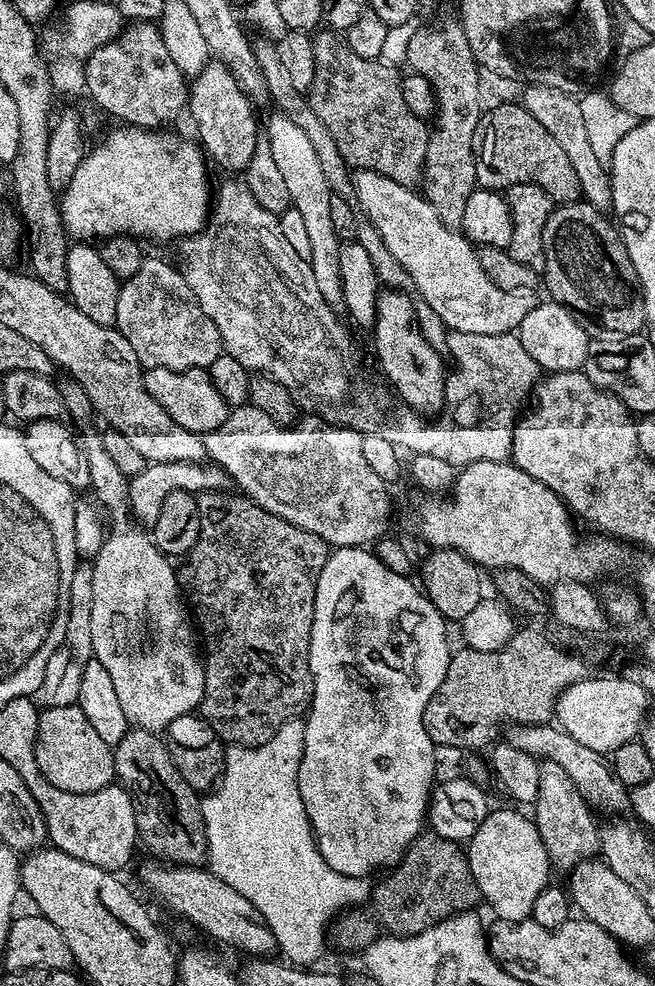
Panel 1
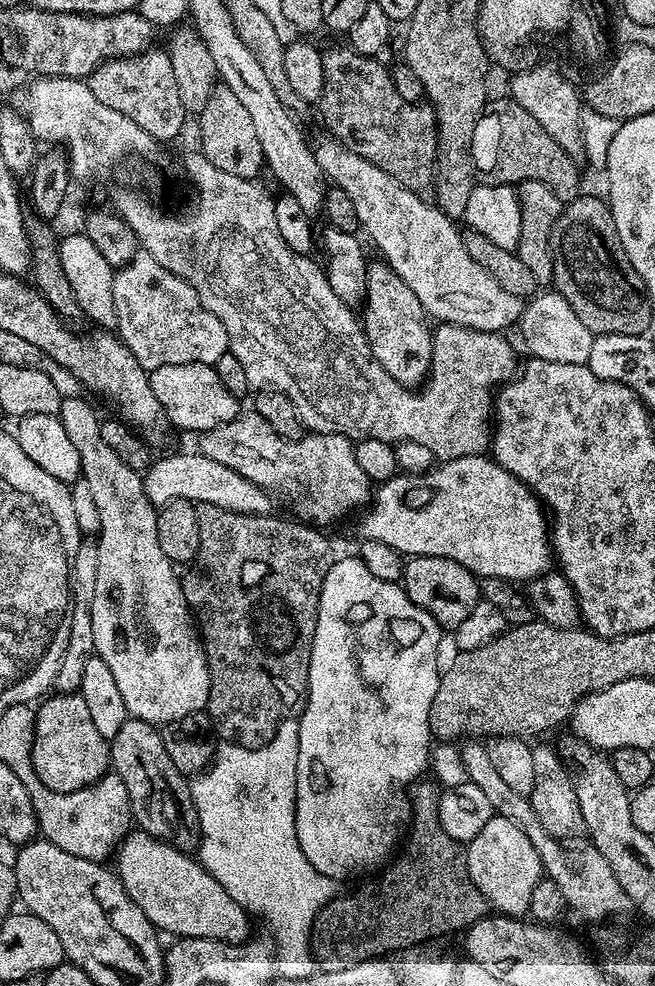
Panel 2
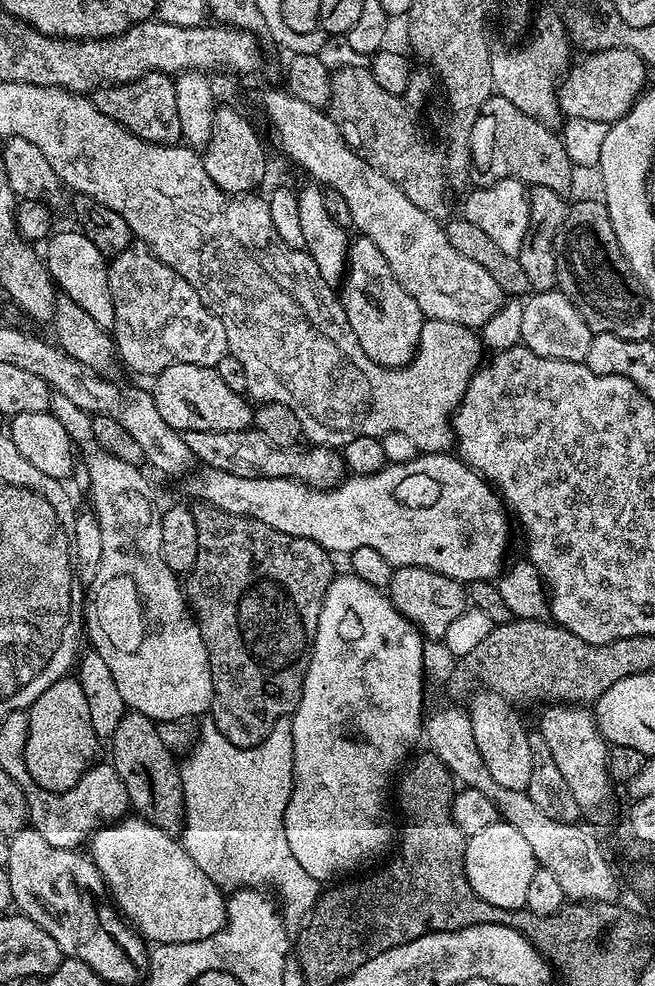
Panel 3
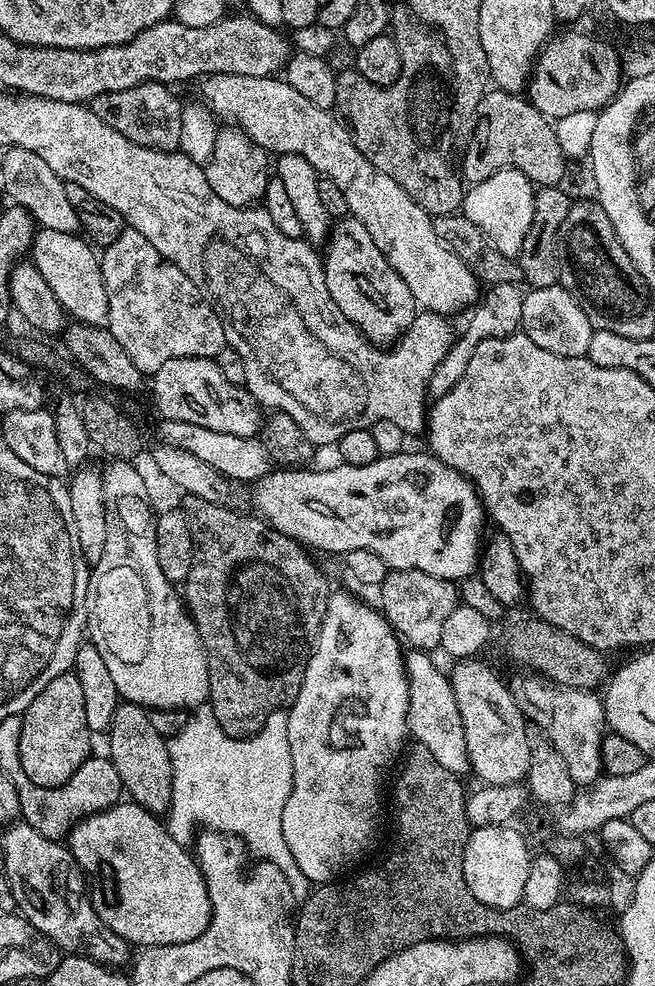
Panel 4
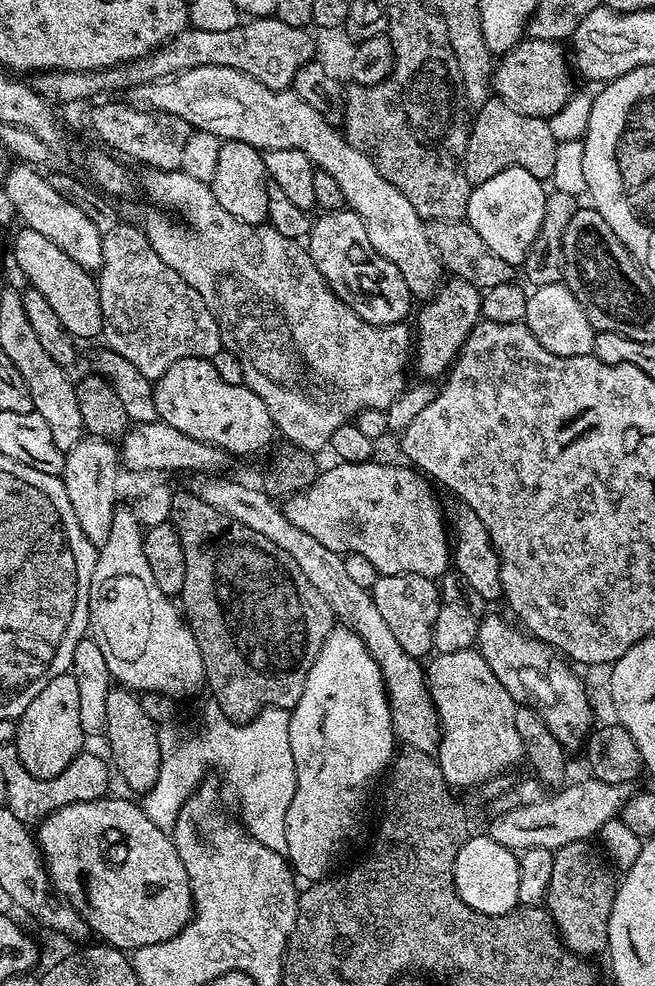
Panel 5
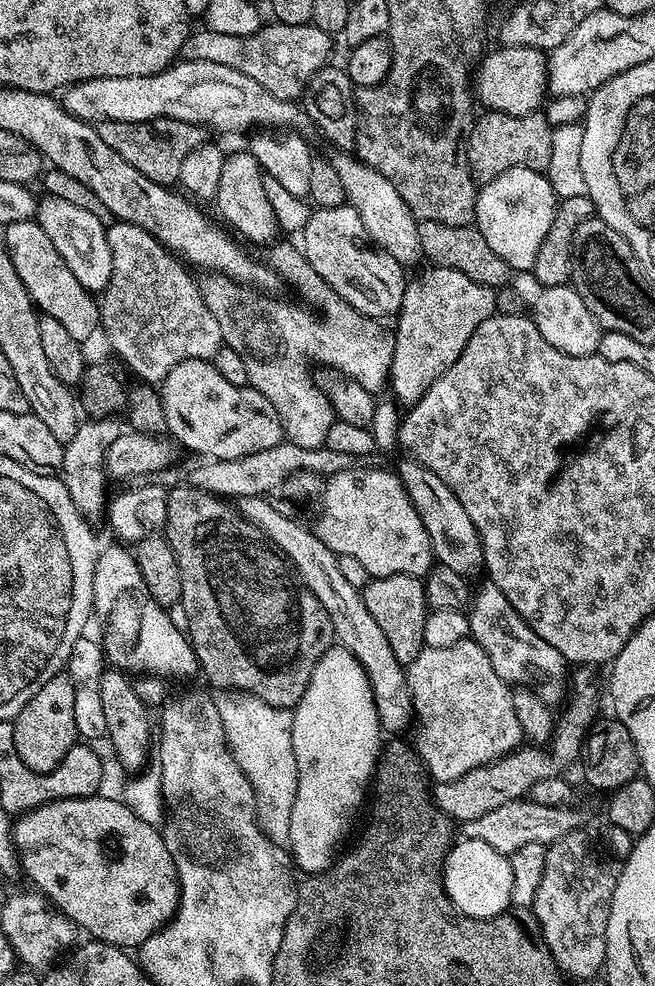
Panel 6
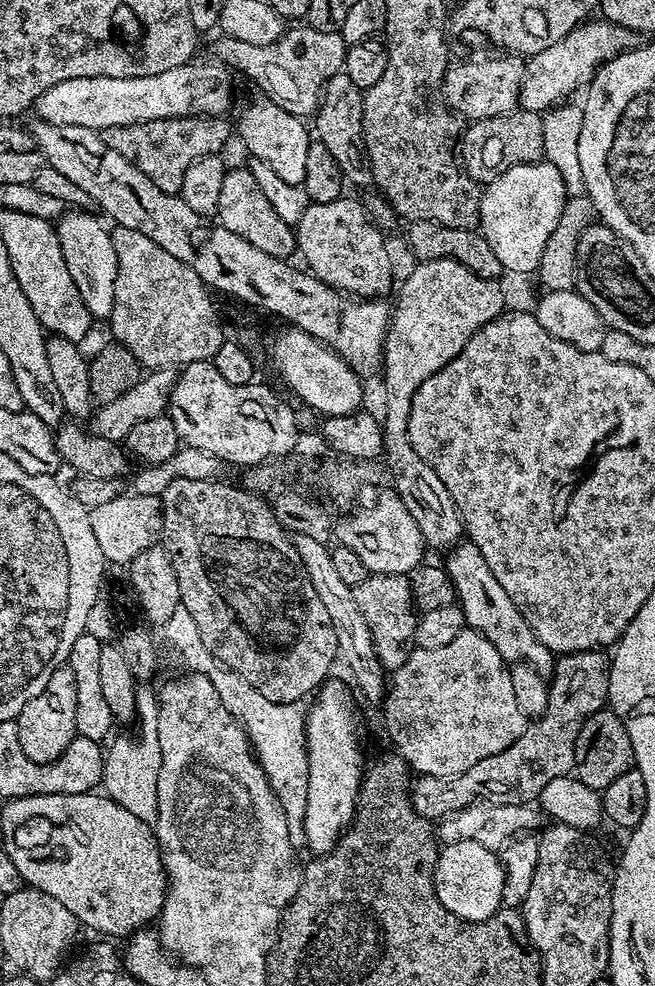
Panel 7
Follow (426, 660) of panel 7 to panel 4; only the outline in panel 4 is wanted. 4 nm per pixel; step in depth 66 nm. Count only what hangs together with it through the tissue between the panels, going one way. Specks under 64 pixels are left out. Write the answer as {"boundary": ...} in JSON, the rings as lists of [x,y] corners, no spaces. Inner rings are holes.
{"boundary":[[[469,658],[463,662],[453,663],[450,668],[450,681],[454,698],[458,706],[458,714],[462,718],[462,726],[466,734],[466,752],[468,767],[471,775],[476,775],[481,785],[493,784],[506,786],[521,783],[530,770],[530,749],[526,747],[526,728],[524,715],[518,710],[514,698],[510,694],[507,683],[499,680],[490,669],[476,658]]]}

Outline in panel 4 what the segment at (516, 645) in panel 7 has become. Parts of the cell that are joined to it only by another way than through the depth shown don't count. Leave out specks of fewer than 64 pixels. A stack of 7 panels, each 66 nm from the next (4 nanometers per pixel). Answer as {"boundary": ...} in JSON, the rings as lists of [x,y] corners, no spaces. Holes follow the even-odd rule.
{"boundary":[[[524,674],[528,676],[507,677],[506,683],[518,710],[524,715],[525,721],[536,724],[546,738],[550,738],[550,746],[558,750],[562,762],[566,762],[566,770],[570,770],[570,778],[577,786],[587,786],[600,779],[602,775],[602,738],[606,734],[604,722],[604,702],[599,691],[590,688],[567,688],[554,684],[539,674]]]}

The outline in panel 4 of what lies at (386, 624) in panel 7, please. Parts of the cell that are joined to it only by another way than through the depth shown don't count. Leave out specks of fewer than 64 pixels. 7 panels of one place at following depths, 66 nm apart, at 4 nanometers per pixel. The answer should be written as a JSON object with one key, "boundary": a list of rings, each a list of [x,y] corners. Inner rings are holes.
{"boundary":[[[392,570],[380,583],[378,595],[379,611],[409,649],[439,649],[442,625],[450,610],[454,610],[458,603],[458,588],[453,581],[434,578],[434,574],[426,574],[422,570]]]}

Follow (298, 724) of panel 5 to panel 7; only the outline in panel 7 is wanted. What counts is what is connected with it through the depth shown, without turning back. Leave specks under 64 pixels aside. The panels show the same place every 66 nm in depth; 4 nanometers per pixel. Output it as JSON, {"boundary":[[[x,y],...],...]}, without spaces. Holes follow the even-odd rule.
{"boundary":[[[328,678],[315,693],[313,702],[306,708],[304,718],[304,742],[308,754],[308,774],[304,795],[304,840],[312,854],[323,854],[336,845],[344,829],[351,823],[356,808],[356,799],[360,793],[360,781],[364,779],[366,759],[360,753],[360,744],[356,741],[356,720],[352,717],[352,708],[348,703],[352,696],[340,680]]]}

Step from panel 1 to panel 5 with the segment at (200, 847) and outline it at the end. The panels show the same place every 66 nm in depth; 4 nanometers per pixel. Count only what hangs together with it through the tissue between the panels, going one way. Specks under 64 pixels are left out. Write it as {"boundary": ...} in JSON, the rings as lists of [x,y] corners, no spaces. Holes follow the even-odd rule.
{"boundary":[[[112,687],[106,698],[106,726],[103,735],[108,736],[108,748],[112,751],[111,763],[120,776],[136,792],[148,792],[160,783],[162,747],[158,725],[142,710],[139,695],[131,688]]]}

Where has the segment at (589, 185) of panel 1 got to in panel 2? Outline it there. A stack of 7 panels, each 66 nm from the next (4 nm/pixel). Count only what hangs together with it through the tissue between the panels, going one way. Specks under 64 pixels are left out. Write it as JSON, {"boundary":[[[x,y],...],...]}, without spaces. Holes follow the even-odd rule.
{"boundary":[[[541,62],[536,68],[517,72],[511,77],[511,99],[515,100],[530,118],[538,118],[538,126],[566,150],[571,160],[580,162],[584,160],[584,147],[582,146],[582,128],[580,126],[580,114],[582,111],[582,96],[571,79],[565,76],[559,68],[548,62]]]}

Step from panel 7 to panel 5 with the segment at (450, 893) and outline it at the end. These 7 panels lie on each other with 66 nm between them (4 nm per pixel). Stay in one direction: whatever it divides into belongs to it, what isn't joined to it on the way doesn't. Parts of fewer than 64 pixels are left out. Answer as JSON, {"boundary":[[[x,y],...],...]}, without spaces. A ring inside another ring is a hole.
{"boundary":[[[488,834],[469,835],[458,850],[452,864],[452,880],[456,883],[456,893],[474,910],[487,916],[501,916],[513,911],[520,904],[518,898],[517,853],[492,840]]]}

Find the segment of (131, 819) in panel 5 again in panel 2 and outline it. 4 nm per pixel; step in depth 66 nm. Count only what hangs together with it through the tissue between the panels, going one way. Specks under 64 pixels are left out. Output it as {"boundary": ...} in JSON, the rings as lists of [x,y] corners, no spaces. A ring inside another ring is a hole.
{"boundary":[[[139,830],[129,831],[120,842],[114,853],[114,871],[119,876],[126,894],[150,918],[150,922],[161,933],[169,932],[172,938],[187,938],[190,940],[225,940],[228,944],[235,944],[245,939],[244,931],[248,928],[249,913],[241,904],[234,902],[222,886],[204,868],[195,855],[180,852],[173,844],[165,840],[154,838],[150,834]]]}

